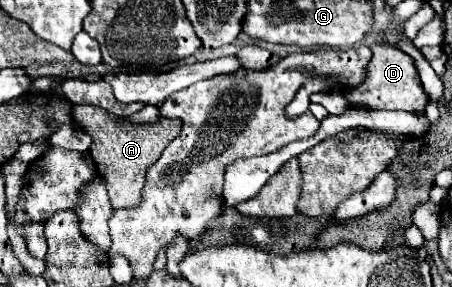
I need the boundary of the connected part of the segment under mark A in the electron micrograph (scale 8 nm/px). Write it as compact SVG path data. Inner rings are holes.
M92 104L74 106L72 116L74 122L82 126L84 132L88 132L92 138L90 154L94 158L100 178L104 178L106 182L112 208L116 210L116 208L138 206L142 198L146 170L160 158L166 144L180 134L182 122L160 116L160 122L154 122L152 126L132 126L132 122L120 122L120 118L116 118L114 114L104 112L100 106L92 106Z

